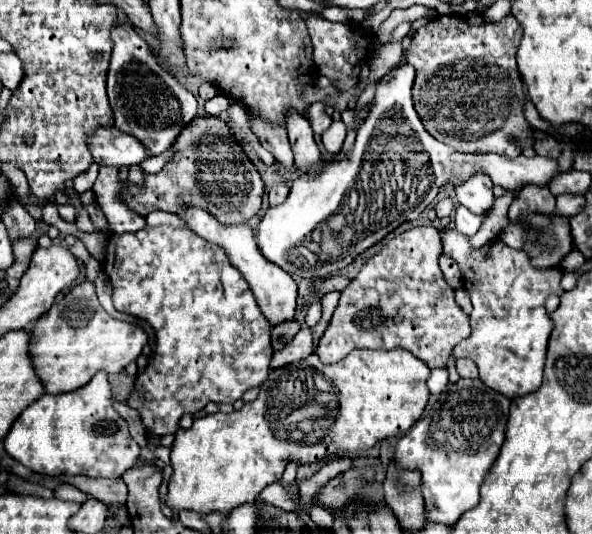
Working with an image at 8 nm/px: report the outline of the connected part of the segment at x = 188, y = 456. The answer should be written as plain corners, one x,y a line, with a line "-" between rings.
397,347
393,351
369,351
369,349
355,349
349,357
345,357
339,363
333,365
323,365
319,361
319,357
313,353
307,359
299,361
297,365
287,365
285,369
275,369
269,373
267,381
261,383
261,391
259,397
251,403
245,403
241,411
233,411
233,413
213,413
201,419
195,419
193,425
189,429
177,429
175,433
175,441
171,445
171,467
173,467
173,475
169,481
169,493
167,493
167,507
171,507
173,511
197,511
197,513
229,513
235,507
243,505
243,503
255,503
259,499
259,493
281,479
283,469
289,461
297,461
297,463
317,463
323,457
327,457
329,453
355,453
355,451
365,451
371,449
377,441
387,439
387,437
401,437
405,431
409,431
413,427
413,423
423,415
423,409
427,405
429,399
429,389
427,389
427,377
429,377
431,369
417,357
413,357
413,353

